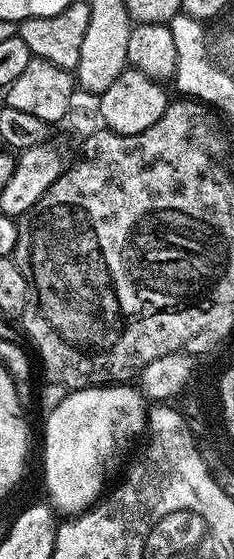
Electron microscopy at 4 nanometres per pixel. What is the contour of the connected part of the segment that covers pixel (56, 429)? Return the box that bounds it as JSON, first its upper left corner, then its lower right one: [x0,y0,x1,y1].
[43,385,149,517]

